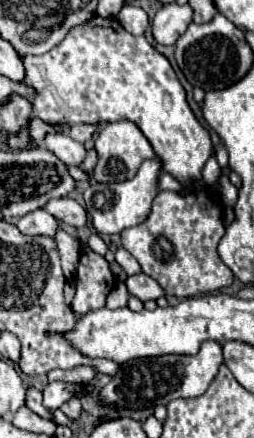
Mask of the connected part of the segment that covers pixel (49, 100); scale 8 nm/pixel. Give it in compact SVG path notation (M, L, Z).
M93 16L87 24L73 28L65 40L41 56L25 56L25 84L31 84L37 90L37 98L33 102L33 112L41 120L49 124L81 124L81 122L117 122L129 120L133 122L153 146L157 158L163 162L163 170L179 180L183 186L195 184L195 188L205 188L205 180L201 176L205 162L215 154L209 132L195 120L181 82L177 80L175 70L169 60L159 54L143 36L129 34L115 18Z

